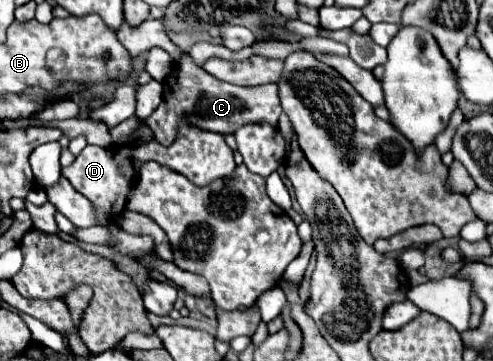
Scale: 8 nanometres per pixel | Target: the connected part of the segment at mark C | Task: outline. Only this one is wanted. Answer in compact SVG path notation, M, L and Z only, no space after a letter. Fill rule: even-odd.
M182 55L174 61L172 73L166 77L164 97L158 109L146 117L146 125L154 131L154 137L164 147L172 145L174 137L178 135L178 127L186 121L198 129L214 131L214 133L234 133L240 125L246 123L260 123L268 121L270 125L278 125L280 115L280 99L276 85L258 85L258 87L240 87L226 81L220 81L198 67L188 55Z

